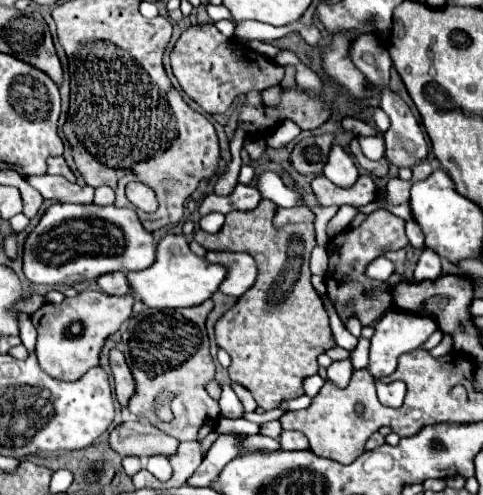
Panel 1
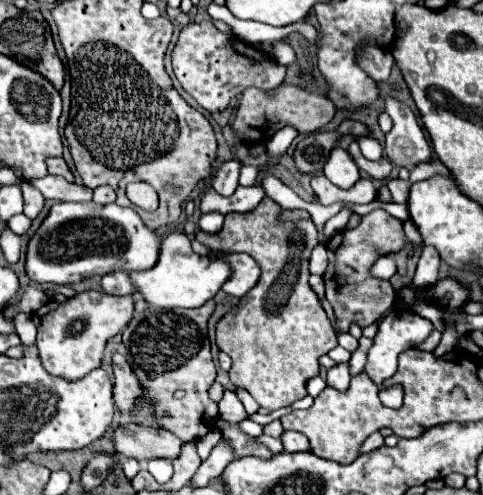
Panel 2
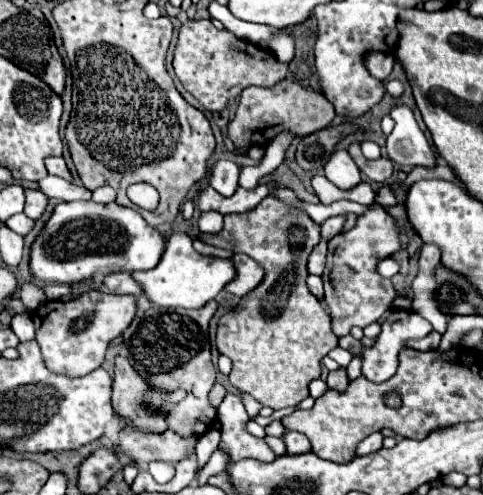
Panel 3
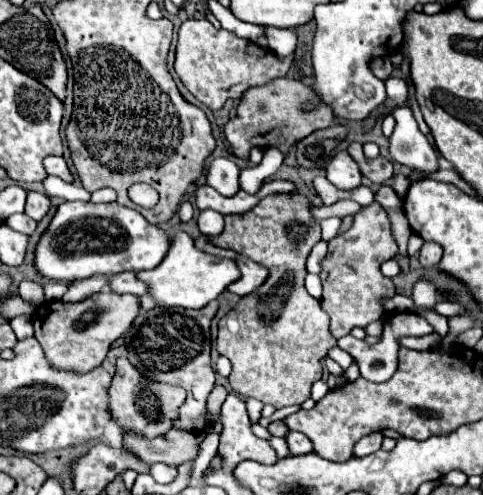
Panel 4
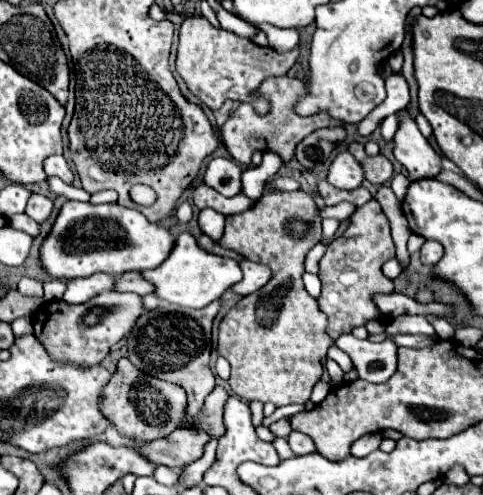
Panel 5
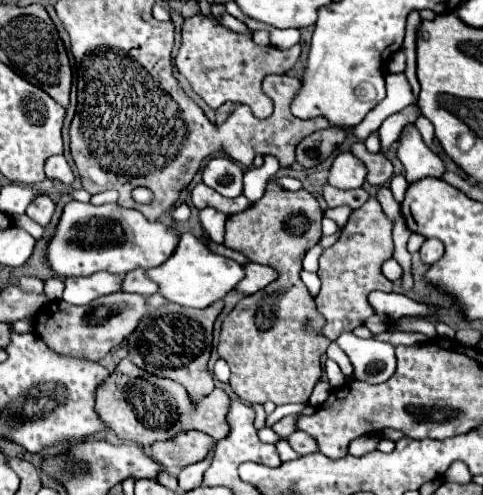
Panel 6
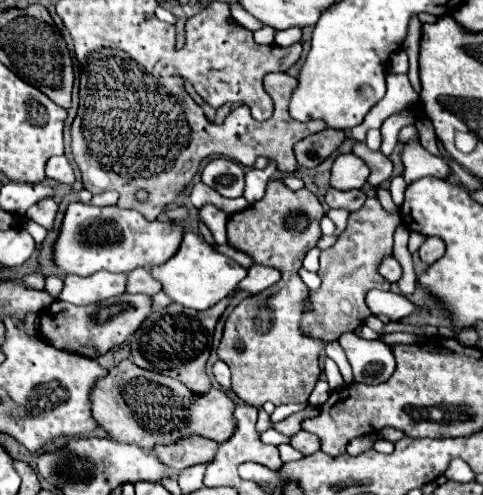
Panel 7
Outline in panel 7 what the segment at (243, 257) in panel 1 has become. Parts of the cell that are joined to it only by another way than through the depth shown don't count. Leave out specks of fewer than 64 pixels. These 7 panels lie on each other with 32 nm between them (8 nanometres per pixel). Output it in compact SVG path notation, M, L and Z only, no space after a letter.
M252 264L248 268L248 276L238 284L238 290L244 290L248 294L256 294L256 292L262 292L268 286L272 286L276 280L280 280L280 272L276 272L276 268Z

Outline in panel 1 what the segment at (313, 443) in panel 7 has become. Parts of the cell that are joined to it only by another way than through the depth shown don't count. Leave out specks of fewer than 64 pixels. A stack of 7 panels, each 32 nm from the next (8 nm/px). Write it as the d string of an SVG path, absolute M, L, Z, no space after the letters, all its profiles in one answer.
M282 432L278 440L284 450L306 450L308 448L308 438L302 432Z

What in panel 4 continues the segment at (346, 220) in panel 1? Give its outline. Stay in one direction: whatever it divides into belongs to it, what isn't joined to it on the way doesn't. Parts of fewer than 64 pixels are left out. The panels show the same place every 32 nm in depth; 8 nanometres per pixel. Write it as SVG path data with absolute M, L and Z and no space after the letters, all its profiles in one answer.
M328 218L328 220L322 220L322 240L332 240L338 230L340 230L340 224L342 224L342 218Z

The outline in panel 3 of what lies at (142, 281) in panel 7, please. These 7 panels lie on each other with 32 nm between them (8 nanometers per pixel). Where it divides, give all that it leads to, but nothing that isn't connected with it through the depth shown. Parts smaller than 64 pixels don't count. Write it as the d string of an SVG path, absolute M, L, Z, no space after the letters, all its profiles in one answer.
M114 272L114 274L108 274L104 278L104 288L110 292L110 294L142 294L140 292L140 286L132 280L130 272Z

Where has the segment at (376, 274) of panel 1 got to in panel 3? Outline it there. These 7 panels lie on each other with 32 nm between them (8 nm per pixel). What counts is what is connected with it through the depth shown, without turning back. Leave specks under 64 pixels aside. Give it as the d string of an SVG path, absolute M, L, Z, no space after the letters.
M382 260L376 268L376 272L382 276L382 278L392 278L396 272L398 272L398 264L394 260Z

